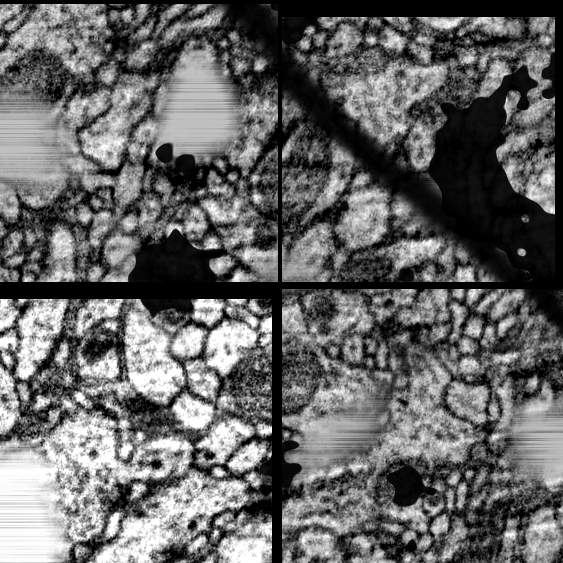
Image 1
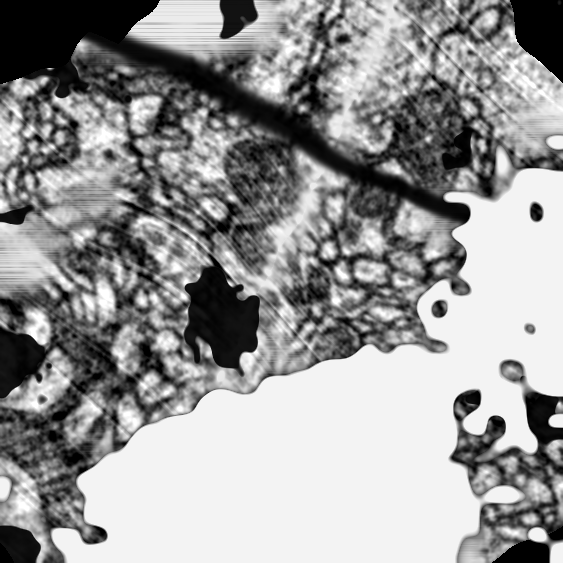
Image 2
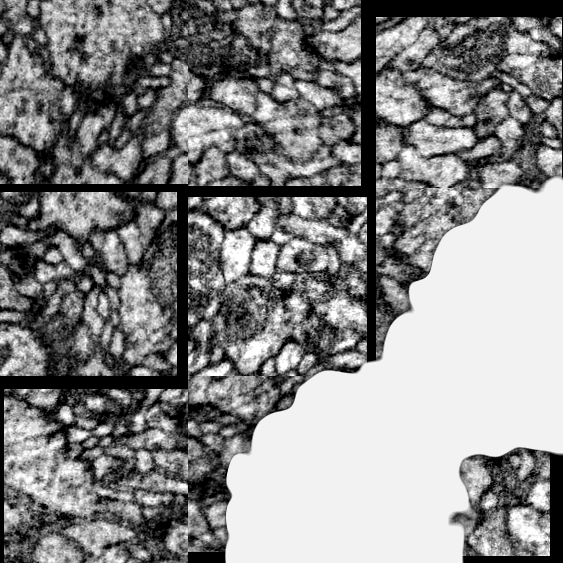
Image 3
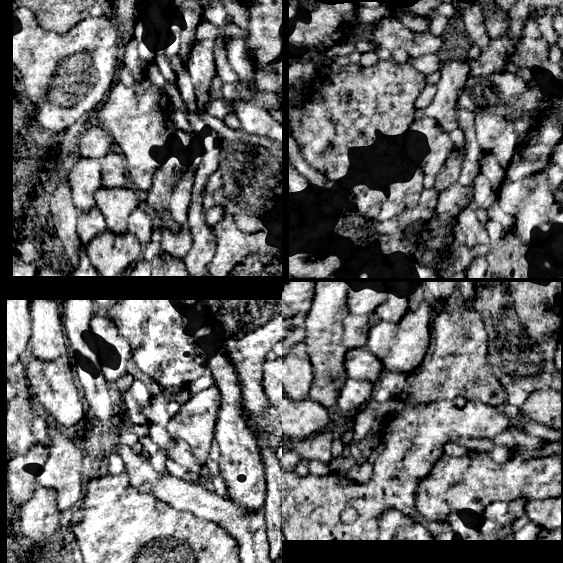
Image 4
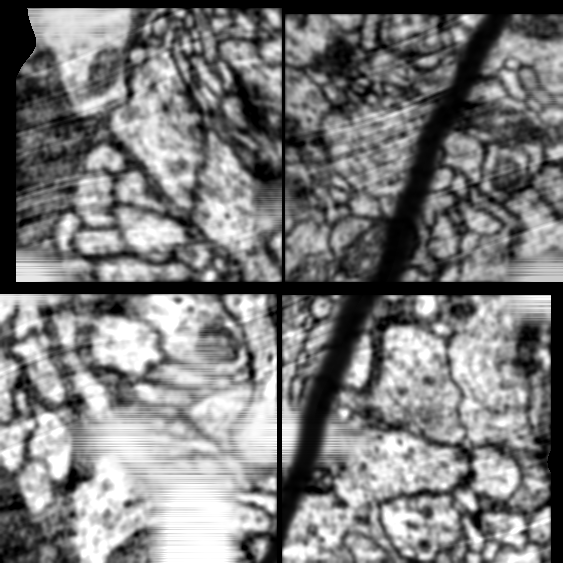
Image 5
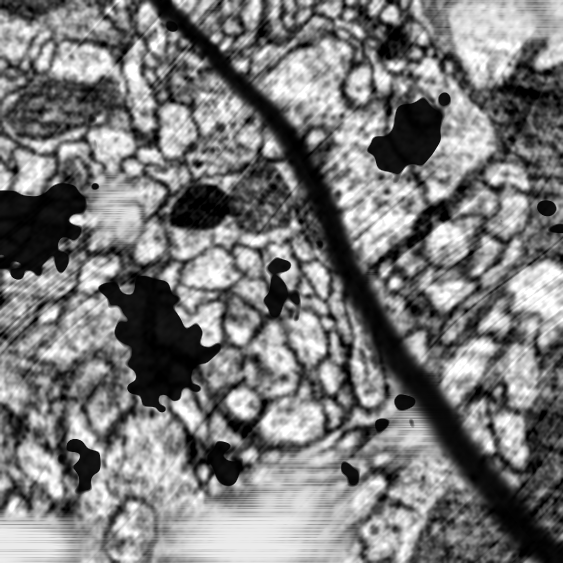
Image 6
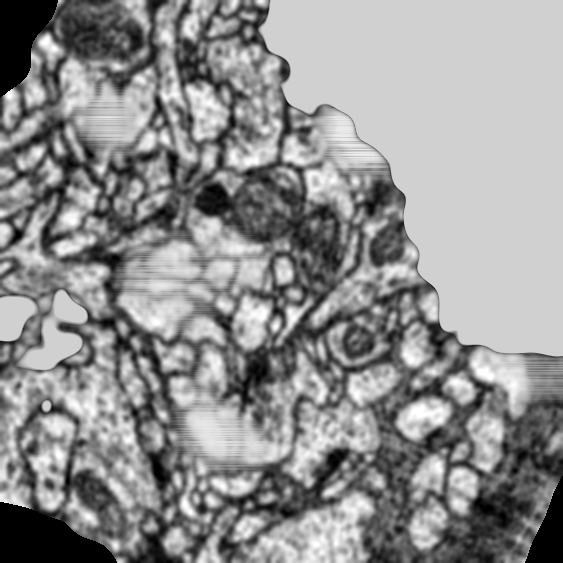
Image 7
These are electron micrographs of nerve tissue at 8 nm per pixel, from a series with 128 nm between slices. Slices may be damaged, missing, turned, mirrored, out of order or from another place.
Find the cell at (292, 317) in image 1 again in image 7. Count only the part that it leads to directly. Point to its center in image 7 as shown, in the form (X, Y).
(252, 272)

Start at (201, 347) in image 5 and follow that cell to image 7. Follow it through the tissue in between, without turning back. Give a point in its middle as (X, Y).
(357, 343)

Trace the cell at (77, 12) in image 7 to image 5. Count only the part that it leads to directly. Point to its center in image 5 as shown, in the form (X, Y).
(475, 104)

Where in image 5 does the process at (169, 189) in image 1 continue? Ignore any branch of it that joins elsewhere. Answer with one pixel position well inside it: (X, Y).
(477, 221)

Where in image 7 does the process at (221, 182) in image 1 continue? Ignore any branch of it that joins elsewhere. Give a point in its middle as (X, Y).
(300, 151)

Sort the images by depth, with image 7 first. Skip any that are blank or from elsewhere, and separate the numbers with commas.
7, 6, 5, 4, 3, 2, 1

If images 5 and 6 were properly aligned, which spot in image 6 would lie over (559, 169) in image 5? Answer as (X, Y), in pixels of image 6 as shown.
(19, 157)

